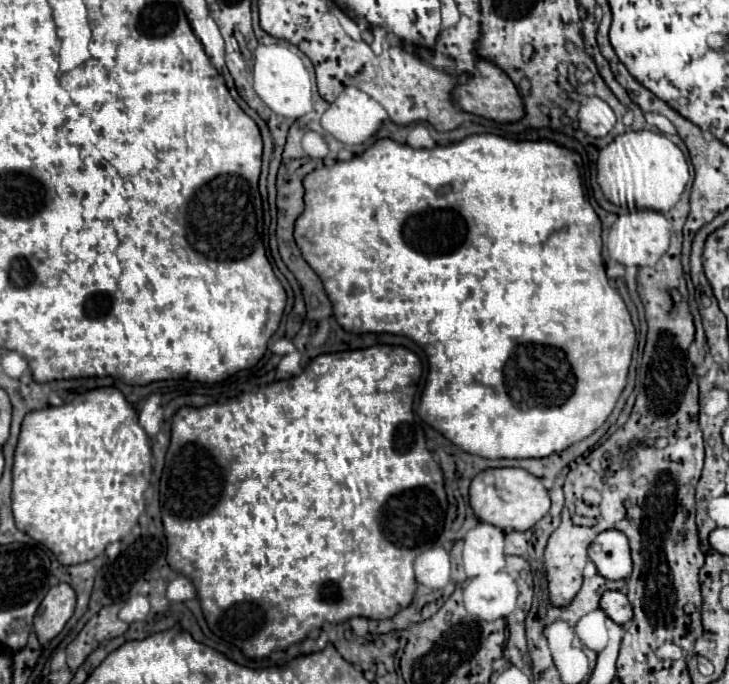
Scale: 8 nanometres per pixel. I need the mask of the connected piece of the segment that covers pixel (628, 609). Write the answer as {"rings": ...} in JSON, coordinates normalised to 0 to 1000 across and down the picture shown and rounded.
{"rings":[[[830,864],[824,873],[824,890],[849,914],[857,914],[868,905],[868,887],[855,864]]]}

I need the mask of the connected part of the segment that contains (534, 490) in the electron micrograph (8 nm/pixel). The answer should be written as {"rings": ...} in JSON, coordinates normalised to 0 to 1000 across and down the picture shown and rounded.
{"rings":[[[665,686],[646,703],[643,735],[652,753],[690,776],[723,776],[728,773],[756,741],[753,721],[742,700],[726,694],[720,686]]]}

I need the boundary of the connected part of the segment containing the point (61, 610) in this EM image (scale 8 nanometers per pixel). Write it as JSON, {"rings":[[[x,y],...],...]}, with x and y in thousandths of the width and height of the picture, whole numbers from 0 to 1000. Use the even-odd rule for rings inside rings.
{"rings":[[[92,852],[73,855],[62,876],[56,879],[56,887],[51,890],[51,899],[45,905],[48,925],[56,940],[70,937],[84,925],[89,911],[97,905],[103,893],[103,864]]]}

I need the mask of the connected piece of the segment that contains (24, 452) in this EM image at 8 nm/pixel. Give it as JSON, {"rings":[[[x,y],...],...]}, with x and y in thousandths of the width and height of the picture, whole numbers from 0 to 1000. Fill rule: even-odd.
{"rings":[[[139,566],[106,577],[84,595],[64,595],[34,607],[18,677],[18,753],[26,776],[73,806],[84,826],[130,817],[155,791],[166,791],[199,747],[199,715],[207,700],[207,645],[191,621],[188,601],[158,566]]]}

